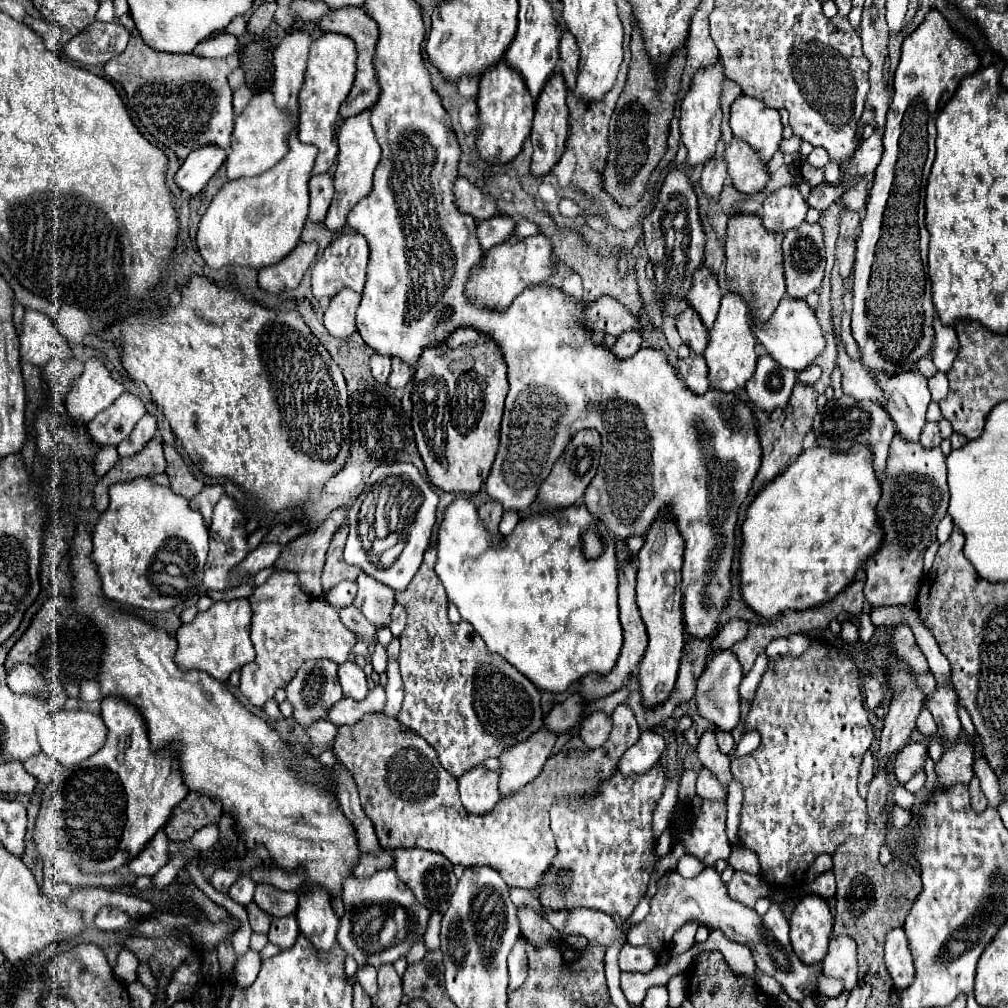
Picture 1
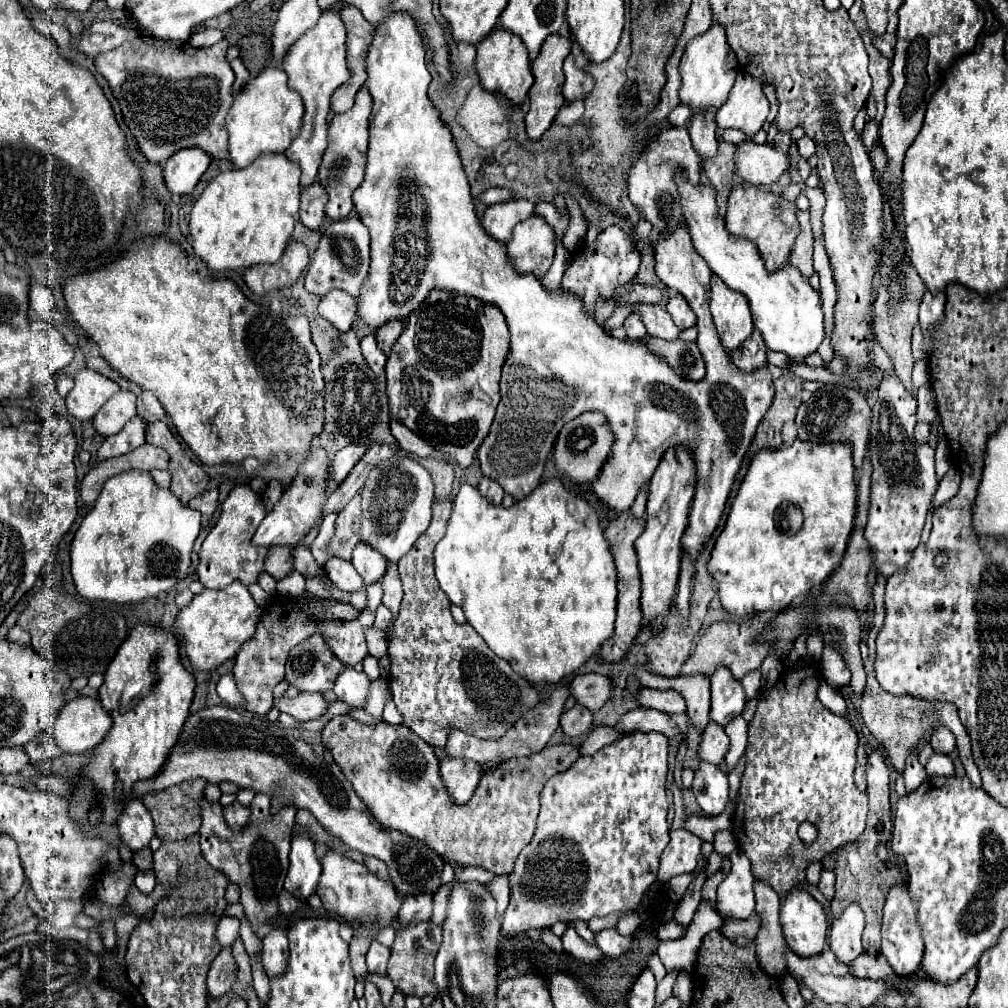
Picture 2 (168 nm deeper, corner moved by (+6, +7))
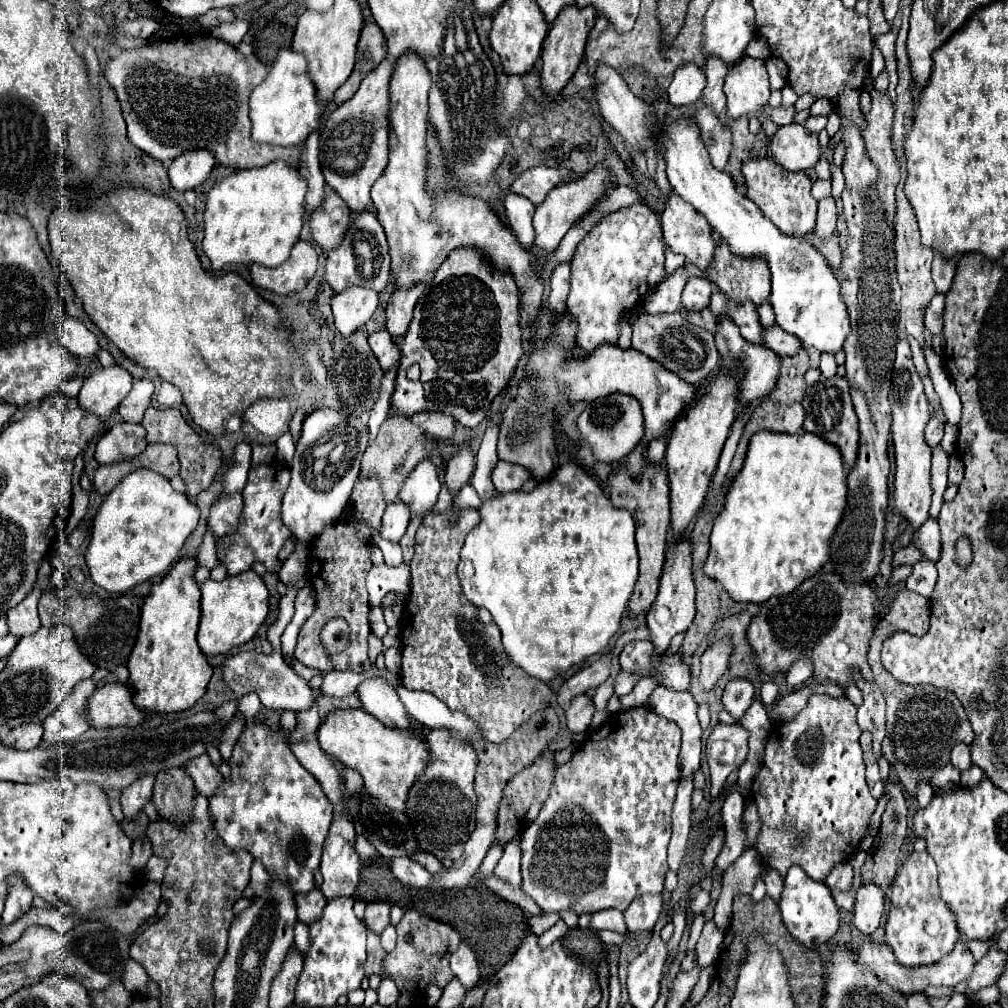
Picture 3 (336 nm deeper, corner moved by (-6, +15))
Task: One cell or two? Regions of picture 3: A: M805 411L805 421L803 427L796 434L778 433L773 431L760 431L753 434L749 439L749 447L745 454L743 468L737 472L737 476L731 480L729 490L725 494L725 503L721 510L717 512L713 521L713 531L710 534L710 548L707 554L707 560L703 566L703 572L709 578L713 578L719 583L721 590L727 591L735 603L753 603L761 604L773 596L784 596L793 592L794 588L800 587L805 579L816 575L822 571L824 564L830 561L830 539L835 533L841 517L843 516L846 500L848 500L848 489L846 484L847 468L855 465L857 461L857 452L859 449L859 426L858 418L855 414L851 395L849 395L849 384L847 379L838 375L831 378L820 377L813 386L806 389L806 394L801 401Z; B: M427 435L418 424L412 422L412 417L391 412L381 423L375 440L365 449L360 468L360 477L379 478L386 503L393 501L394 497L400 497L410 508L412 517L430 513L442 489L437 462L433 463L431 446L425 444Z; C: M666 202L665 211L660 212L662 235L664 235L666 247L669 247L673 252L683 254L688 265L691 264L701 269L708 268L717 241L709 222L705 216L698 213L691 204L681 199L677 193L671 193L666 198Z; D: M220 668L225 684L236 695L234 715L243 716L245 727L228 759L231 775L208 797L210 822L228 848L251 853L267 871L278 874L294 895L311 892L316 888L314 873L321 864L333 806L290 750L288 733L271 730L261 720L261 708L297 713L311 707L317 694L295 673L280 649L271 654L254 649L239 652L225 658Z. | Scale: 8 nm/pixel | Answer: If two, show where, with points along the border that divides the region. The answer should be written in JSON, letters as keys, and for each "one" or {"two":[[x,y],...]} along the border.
{"A":{"two":[[802,429],[818,435],[831,443],[837,449],[846,468]]},"B":{"two":[[431,458],[425,457],[409,473],[400,485],[397,492],[398,496]]},"C":"one","D":{"two":[[236,699],[245,693],[253,692],[264,706]]}}

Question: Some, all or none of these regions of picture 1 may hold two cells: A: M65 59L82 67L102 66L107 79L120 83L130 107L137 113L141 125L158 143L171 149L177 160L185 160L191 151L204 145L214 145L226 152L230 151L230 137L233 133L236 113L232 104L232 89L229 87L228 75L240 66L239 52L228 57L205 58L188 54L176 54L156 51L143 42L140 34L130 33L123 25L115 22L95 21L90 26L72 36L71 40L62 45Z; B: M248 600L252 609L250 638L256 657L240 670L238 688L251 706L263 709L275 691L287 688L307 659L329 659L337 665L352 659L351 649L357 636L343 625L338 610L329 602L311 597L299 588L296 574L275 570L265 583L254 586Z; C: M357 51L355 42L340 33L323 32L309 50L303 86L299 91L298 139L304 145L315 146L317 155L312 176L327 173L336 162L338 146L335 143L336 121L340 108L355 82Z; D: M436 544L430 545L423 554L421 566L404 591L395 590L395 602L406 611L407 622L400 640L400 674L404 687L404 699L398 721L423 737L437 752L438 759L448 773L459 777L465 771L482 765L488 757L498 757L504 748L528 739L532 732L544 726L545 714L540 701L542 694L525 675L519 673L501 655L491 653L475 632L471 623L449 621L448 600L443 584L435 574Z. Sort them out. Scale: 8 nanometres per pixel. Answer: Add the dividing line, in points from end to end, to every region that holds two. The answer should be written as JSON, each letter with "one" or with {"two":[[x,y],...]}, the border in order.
{"A":{"two":[[131,33],[124,49],[102,66]]},"B":"one","C":"one","D":"one"}

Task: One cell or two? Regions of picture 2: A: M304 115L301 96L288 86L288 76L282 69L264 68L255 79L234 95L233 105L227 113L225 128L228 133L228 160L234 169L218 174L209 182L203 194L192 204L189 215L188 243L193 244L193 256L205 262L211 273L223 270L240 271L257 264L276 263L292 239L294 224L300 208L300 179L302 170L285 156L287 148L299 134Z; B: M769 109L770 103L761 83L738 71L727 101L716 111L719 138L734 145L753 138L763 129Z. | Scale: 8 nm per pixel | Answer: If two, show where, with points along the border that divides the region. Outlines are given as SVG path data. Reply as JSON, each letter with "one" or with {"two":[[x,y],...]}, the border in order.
{"A":{"two":[[283,153],[263,152],[245,167],[234,169]]},"B":{"two":[[720,131],[726,127],[736,127],[746,138]]}}

